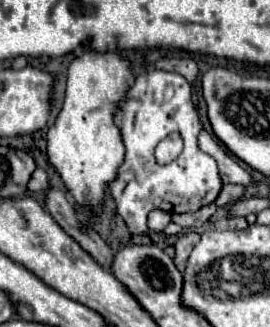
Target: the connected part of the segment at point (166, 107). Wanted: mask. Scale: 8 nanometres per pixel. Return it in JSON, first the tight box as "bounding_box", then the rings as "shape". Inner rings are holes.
{"bounding_box":[109,69,221,235],"shape":[[[153,69],[139,75],[121,103],[115,123],[121,129],[127,155],[119,167],[119,177],[109,187],[111,197],[117,203],[117,213],[125,219],[131,235],[143,235],[149,231],[147,215],[153,209],[187,213],[197,211],[217,199],[221,191],[221,177],[215,159],[199,149],[197,137],[203,125],[191,101],[191,85],[183,75],[163,69]],[[173,131],[181,133],[183,137],[183,153],[169,165],[157,165],[153,159],[153,149]]]}

